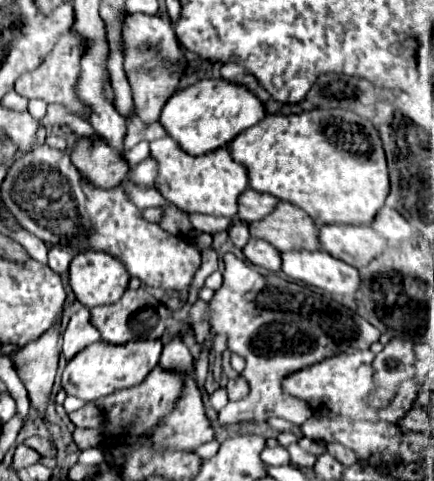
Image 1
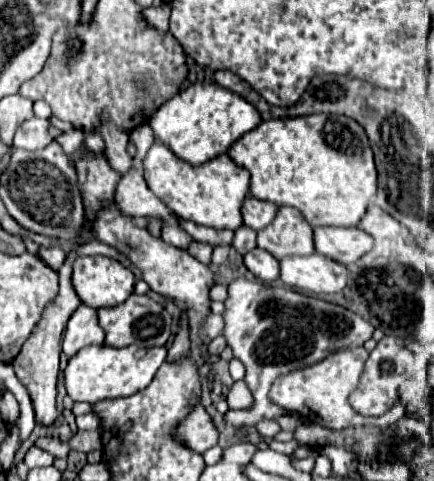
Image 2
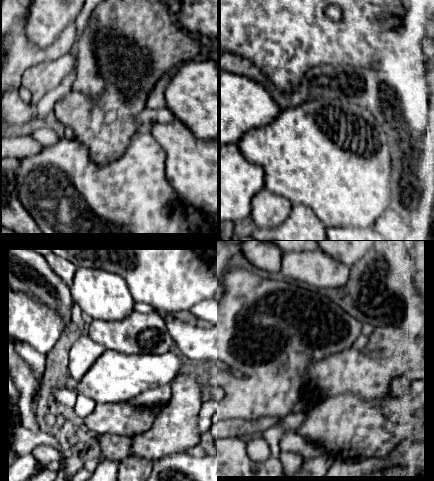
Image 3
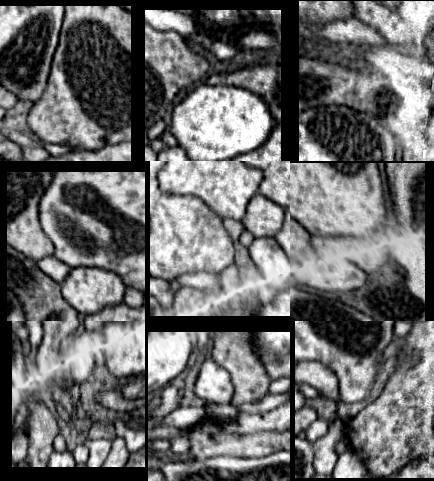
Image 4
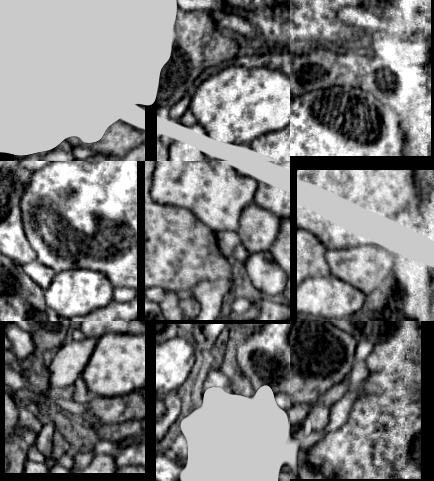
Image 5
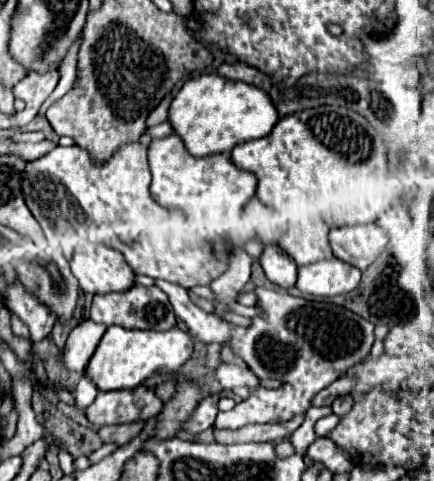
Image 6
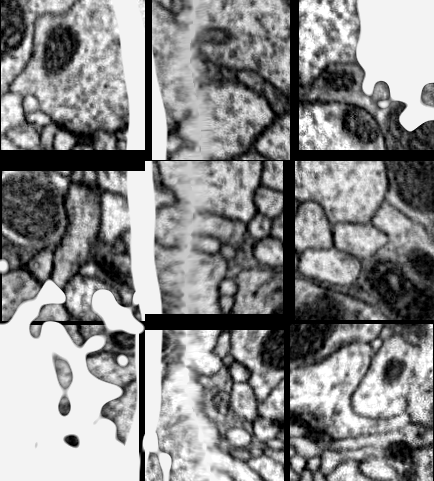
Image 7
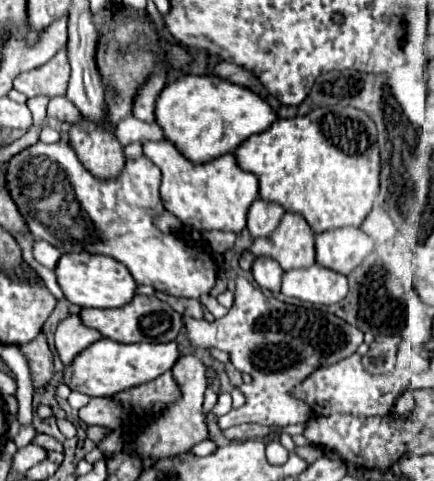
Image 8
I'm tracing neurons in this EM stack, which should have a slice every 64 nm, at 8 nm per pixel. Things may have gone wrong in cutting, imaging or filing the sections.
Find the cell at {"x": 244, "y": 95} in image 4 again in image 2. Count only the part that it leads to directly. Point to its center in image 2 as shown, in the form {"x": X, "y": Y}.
{"x": 197, "y": 125}

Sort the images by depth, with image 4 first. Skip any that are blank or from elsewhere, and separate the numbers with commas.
4, 5, 6, 3, 8, 1, 2, 7

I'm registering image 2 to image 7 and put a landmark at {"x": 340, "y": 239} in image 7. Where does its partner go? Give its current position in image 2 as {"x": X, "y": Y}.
{"x": 321, "y": 243}

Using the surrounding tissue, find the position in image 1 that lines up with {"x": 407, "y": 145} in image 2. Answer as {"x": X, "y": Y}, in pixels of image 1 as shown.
{"x": 415, "y": 147}

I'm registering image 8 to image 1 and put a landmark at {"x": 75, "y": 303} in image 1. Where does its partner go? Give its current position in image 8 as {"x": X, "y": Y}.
{"x": 65, "y": 302}

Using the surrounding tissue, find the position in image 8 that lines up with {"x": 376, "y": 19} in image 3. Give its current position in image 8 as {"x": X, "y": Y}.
{"x": 378, "y": 21}

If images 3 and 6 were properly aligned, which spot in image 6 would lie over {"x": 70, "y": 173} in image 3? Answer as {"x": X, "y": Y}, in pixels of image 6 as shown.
{"x": 65, "y": 176}

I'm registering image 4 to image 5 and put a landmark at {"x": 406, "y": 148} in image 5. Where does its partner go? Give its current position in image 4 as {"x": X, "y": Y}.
{"x": 383, "y": 182}

